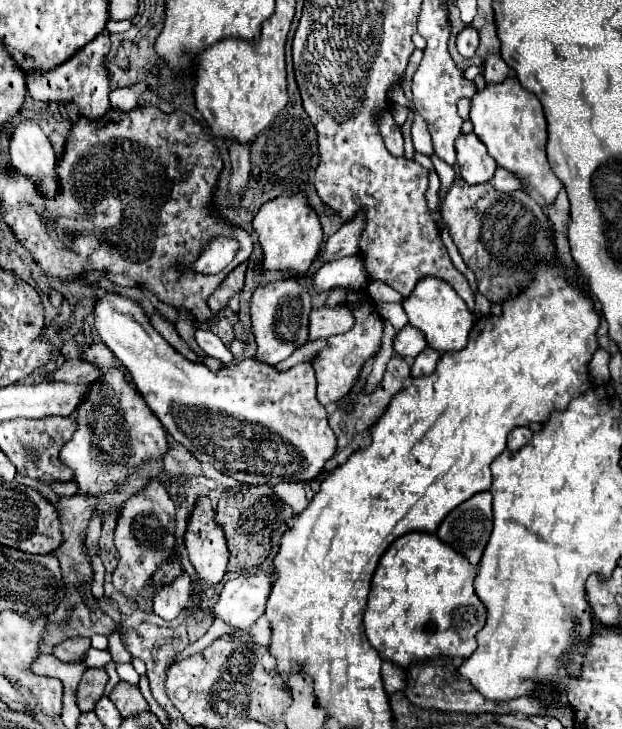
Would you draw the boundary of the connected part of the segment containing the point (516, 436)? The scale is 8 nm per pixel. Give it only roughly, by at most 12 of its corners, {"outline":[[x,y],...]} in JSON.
{"outline":[[527,426],[509,434],[507,448],[519,450],[531,440]]}

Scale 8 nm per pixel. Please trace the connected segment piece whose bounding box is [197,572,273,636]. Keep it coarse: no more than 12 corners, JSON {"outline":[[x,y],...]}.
{"outline":[[271,572],[237,576],[223,586],[213,612],[247,634],[265,612]]}

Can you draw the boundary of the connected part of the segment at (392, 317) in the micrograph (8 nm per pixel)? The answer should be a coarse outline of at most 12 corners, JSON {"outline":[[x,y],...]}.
{"outline":[[377,304],[377,312],[397,330],[407,324],[401,304]]}

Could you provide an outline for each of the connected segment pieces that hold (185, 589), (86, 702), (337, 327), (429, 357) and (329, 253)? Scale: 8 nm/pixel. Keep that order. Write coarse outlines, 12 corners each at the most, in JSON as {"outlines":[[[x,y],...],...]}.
{"outlines":[[[181,572],[155,590],[153,612],[173,620],[191,602],[191,576]],[[87,668],[77,690],[77,706],[91,712],[103,696],[105,668]],[[345,304],[311,312],[309,340],[343,334],[355,324]],[[433,348],[415,358],[411,376],[427,376],[435,370],[439,356]],[[363,214],[343,224],[325,242],[321,262],[355,256]]]}

